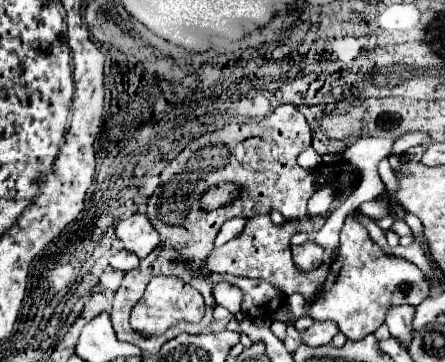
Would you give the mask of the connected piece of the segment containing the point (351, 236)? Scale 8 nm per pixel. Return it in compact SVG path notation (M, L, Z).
M347 216L341 228L337 264L339 264L337 278L331 278L329 272L323 290L313 304L311 318L337 322L339 330L351 340L361 340L373 330L377 330L383 324L389 306L395 304L417 306L429 294L425 274L413 262L407 262L401 256L385 252L377 242L373 242L365 226L353 220L353 216Z

